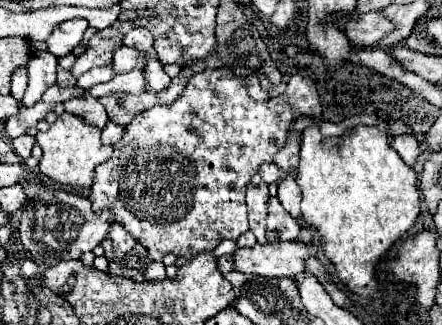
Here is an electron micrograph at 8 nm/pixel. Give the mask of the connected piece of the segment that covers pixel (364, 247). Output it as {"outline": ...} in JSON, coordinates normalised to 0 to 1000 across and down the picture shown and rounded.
{"outline":[[[701,388],[683,412],[683,462],[670,560],[683,585],[683,683],[724,714],[724,757],[738,794],[760,825],[760,843],[783,886],[819,917],[855,917],[851,818],[864,788],[905,738],[941,683],[950,658],[950,585],[941,529],[914,505],[914,492],[882,455],[878,412],[851,388],[801,388],[769,418],[769,455],[738,462],[729,449],[733,418],[715,388]]]}

